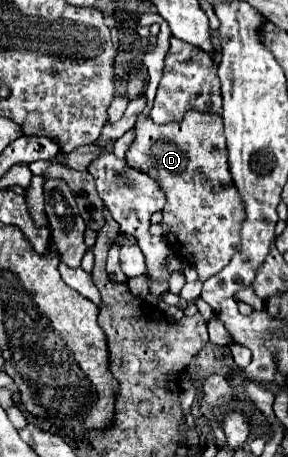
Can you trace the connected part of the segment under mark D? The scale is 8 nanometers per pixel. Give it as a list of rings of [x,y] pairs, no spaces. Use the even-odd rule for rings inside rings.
[[[188,111],[182,123],[170,125],[156,125],[144,113],[138,115],[136,121],[136,141],[130,145],[126,153],[126,161],[130,167],[148,173],[150,177],[158,179],[162,191],[168,197],[166,207],[162,209],[162,229],[168,245],[172,247],[174,255],[180,255],[188,265],[192,265],[198,273],[198,281],[204,283],[218,271],[222,271],[234,253],[240,251],[240,223],[244,217],[240,195],[232,183],[226,159],[226,139],[222,133],[222,117],[216,113],[198,113]]]

